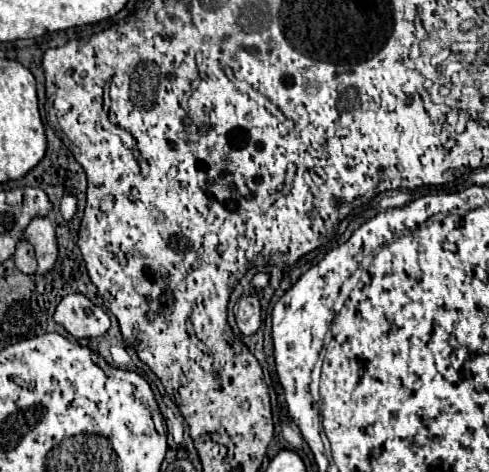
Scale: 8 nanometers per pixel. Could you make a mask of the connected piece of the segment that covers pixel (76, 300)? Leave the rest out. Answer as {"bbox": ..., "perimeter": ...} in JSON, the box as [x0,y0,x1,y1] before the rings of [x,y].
{"bbox":[53,294,109,338],"perimeter":[[[69,294],[65,296],[53,314],[53,320],[63,326],[73,338],[97,338],[109,330],[109,316],[99,306],[95,306],[87,296],[83,294]]]}

